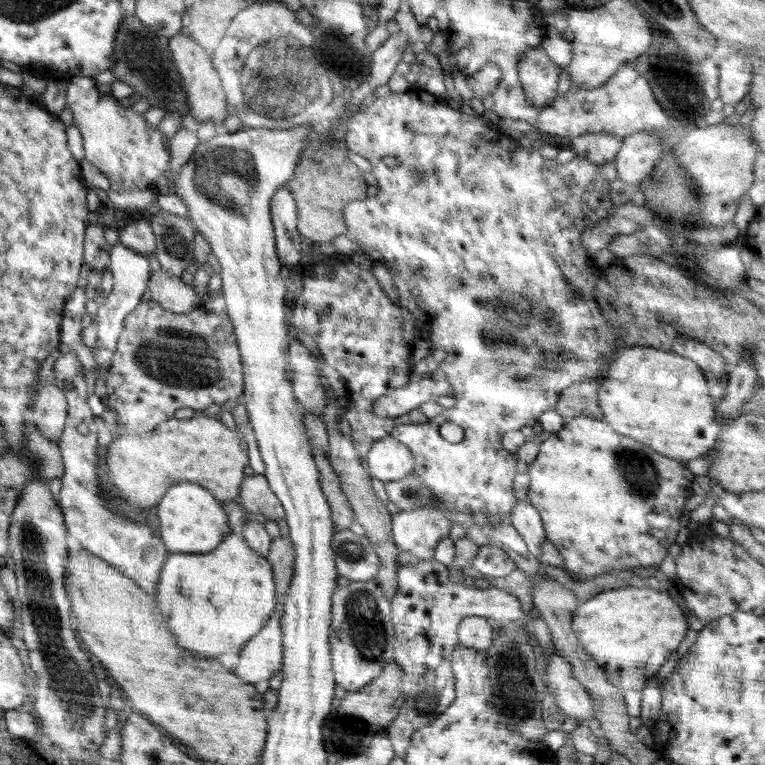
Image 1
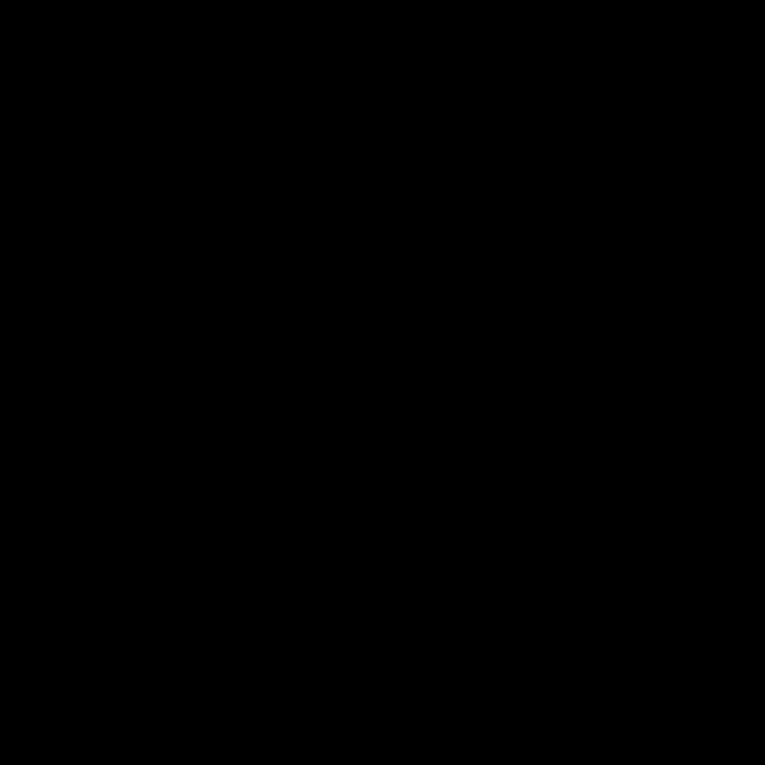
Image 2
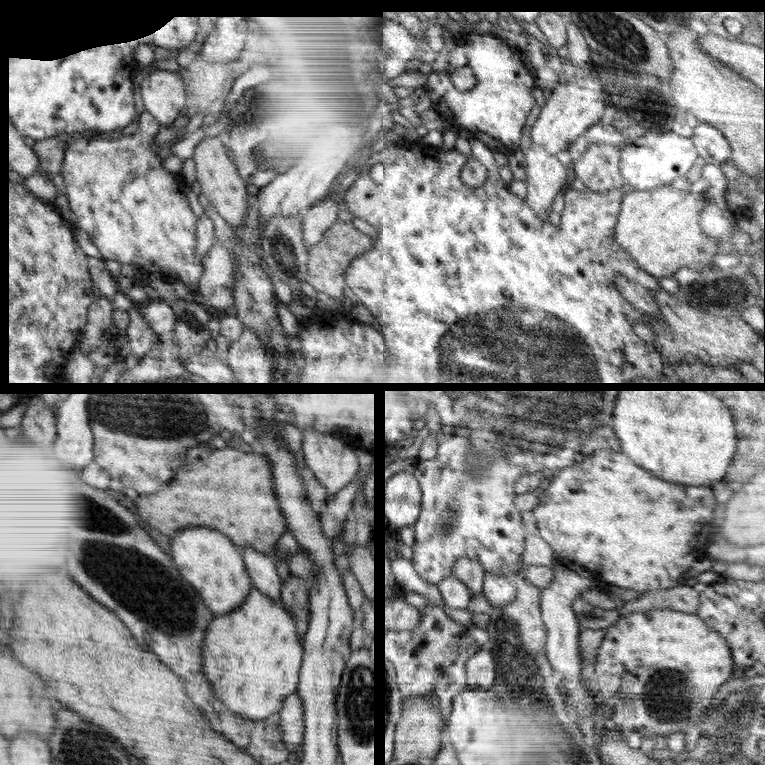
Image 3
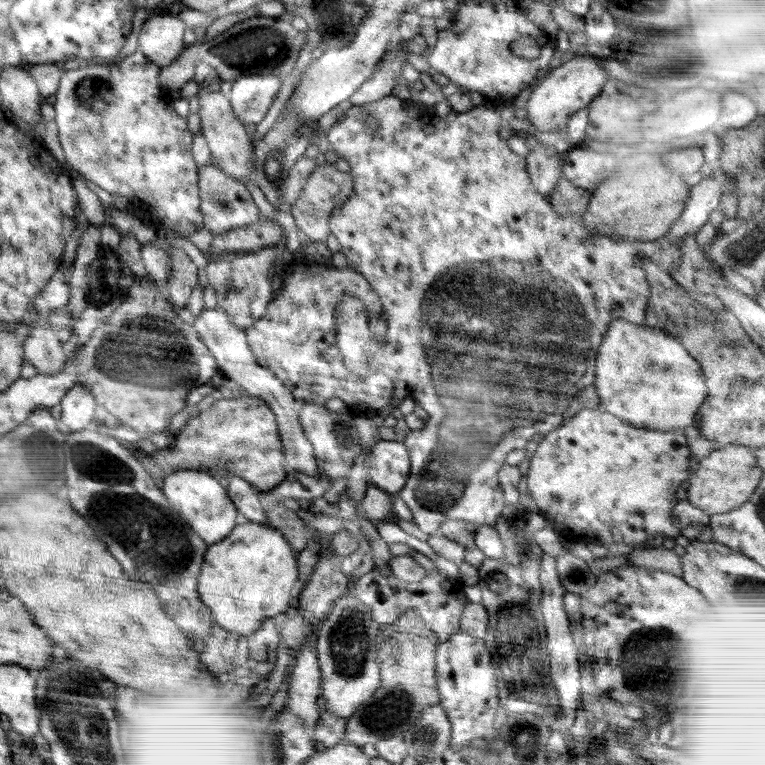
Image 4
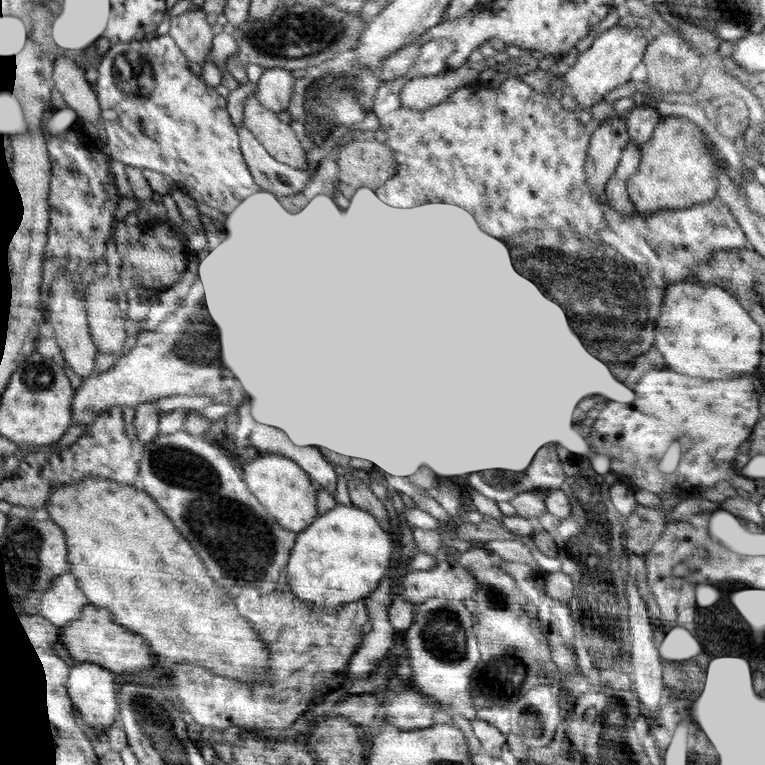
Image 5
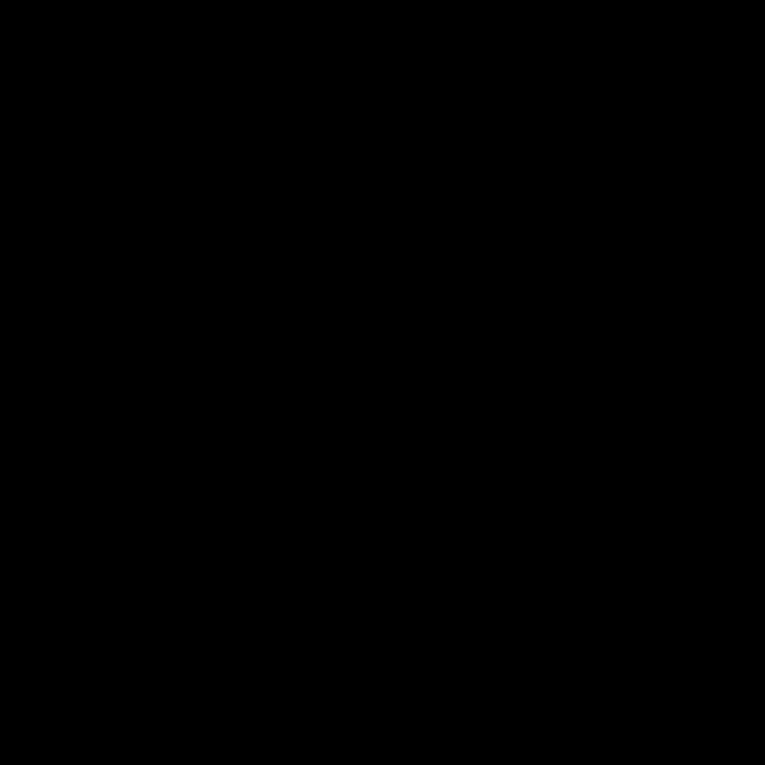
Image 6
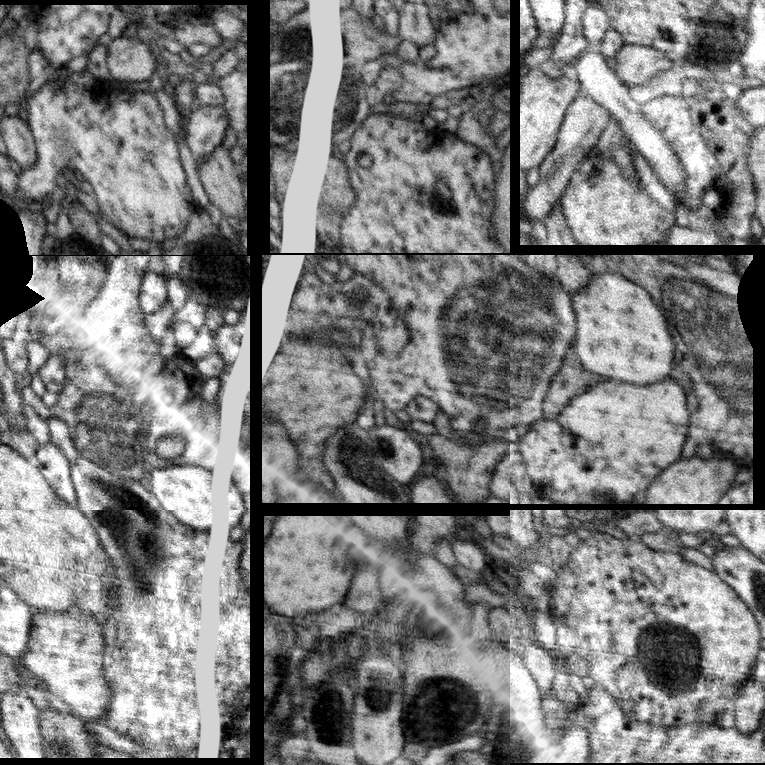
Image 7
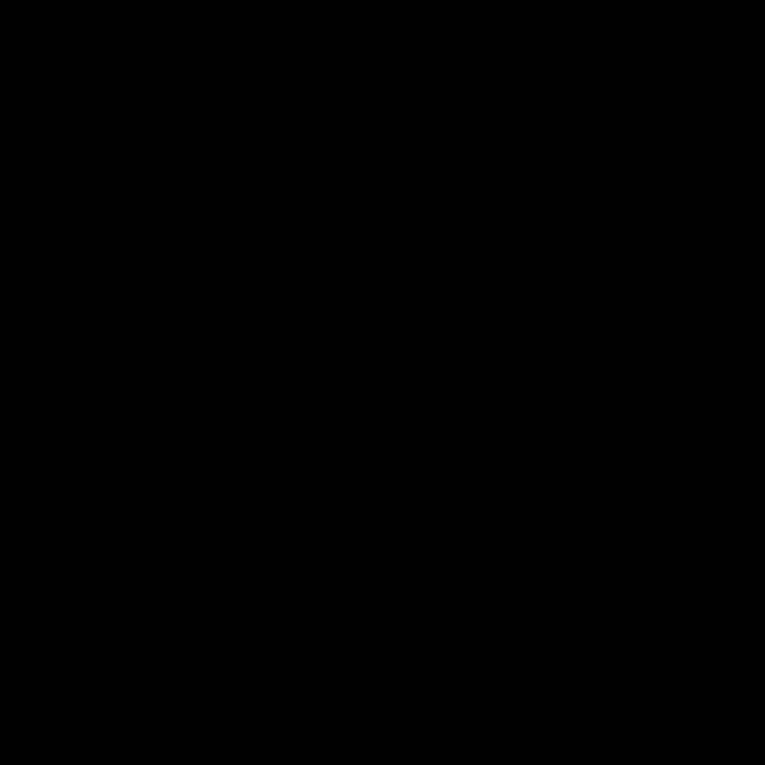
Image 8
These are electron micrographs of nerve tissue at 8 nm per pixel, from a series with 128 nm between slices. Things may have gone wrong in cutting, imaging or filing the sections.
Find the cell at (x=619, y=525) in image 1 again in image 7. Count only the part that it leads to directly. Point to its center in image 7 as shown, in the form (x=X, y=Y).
(x=606, y=446)

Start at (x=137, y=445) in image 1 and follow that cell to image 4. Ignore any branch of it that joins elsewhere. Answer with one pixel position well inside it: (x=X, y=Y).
(x=240, y=437)

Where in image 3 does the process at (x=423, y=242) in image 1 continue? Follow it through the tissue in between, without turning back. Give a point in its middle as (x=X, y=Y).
(x=512, y=333)

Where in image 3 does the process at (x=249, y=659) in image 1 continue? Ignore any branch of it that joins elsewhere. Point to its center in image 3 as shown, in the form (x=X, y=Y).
(x=292, y=721)

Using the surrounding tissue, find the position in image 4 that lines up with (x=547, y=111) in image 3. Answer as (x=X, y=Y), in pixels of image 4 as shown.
(x=558, y=71)

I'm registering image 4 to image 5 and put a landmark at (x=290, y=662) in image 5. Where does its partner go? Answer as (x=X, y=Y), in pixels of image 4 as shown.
(x=210, y=673)

